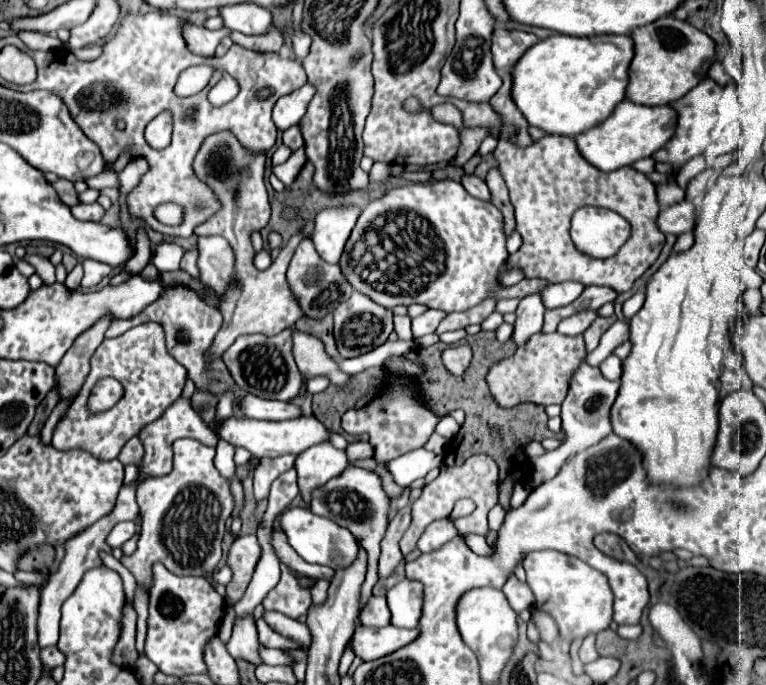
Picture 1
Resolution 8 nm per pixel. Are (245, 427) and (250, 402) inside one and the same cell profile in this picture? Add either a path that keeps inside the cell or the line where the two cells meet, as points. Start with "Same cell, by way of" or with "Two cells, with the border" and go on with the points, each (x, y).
Two cells, with the border (244, 417), (252, 418), (255, 420), (280, 422), (283, 420), (294, 420), (295, 418), (300, 418), (301, 416), (304, 416)

